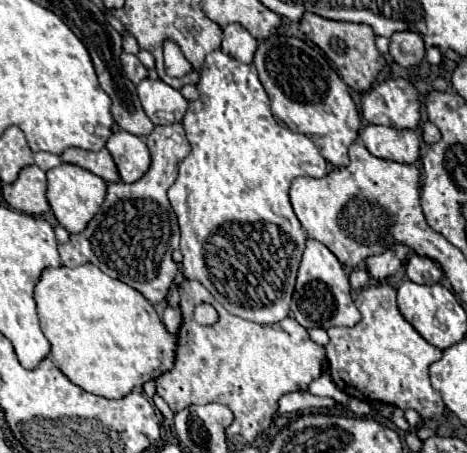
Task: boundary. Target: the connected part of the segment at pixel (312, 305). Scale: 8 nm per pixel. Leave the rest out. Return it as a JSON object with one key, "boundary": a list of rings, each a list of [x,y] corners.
{"boundary":[[[307,240],[303,260],[299,264],[297,286],[293,292],[291,312],[295,320],[309,328],[333,328],[333,326],[355,326],[361,322],[361,312],[355,308],[351,298],[349,276],[345,274],[337,256],[317,240]]]}

